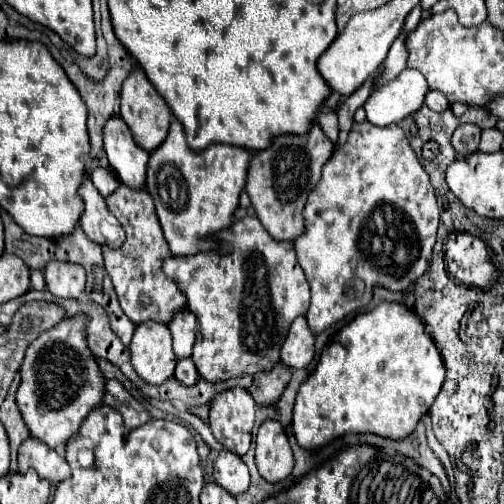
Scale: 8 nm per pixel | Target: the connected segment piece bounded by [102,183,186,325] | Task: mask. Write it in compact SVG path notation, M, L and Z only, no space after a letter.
M122 183L106 199L106 205L108 211L120 221L122 229L126 231L126 241L122 243L120 249L108 249L108 245L102 247L104 265L108 275L112 277L124 313L136 325L148 319L158 323L168 323L176 311L182 311L186 307L186 297L178 291L176 283L168 279L162 271L162 259L170 257L172 251L162 235L150 193L146 189L128 189Z

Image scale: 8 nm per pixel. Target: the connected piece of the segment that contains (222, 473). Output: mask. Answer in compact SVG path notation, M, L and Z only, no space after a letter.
M222 449L214 461L214 481L232 495L244 493L250 485L248 467L236 453Z

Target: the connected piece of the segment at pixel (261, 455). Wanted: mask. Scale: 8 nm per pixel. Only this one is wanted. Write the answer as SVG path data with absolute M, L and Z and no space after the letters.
M266 419L256 435L256 465L260 475L270 481L282 481L292 473L294 455L288 435L276 419Z

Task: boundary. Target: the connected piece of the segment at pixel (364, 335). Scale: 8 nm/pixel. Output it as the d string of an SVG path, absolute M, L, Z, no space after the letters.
M382 301L376 309L366 311L362 315L358 315L352 323L348 323L322 351L320 361L316 365L316 369L308 375L308 379L300 385L298 395L296 395L296 405L294 405L294 421L292 421L292 429L296 435L296 441L300 447L304 449L318 449L328 445L330 441L334 441L336 437L342 437L346 433L376 433L380 437L388 437L388 439L404 439L412 433L412 429L416 429L416 423L420 421L422 415L428 413L432 401L436 399L440 387L444 381L444 365L442 365L442 357L432 341L432 337L424 331L424 323L420 321L420 317L416 317L414 311L410 311L406 305L402 303L394 303L394 301Z

